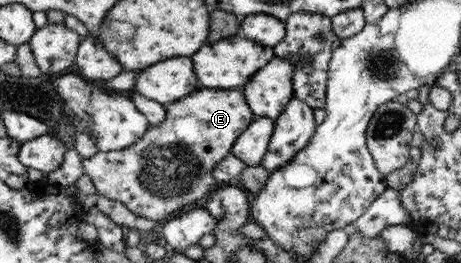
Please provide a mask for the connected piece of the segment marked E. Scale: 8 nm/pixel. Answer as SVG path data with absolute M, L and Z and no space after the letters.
M200 88L195 94L183 98L183 102L170 102L164 105L165 120L161 122L161 134L153 138L153 130L143 134L144 150L135 150L135 146L127 146L125 150L98 151L94 156L83 159L83 172L91 178L97 194L107 196L123 203L137 216L151 220L161 220L181 210L181 206L197 204L209 192L215 192L214 168L219 161L230 156L235 140L255 119L254 111L246 102L241 89L209 90Z

